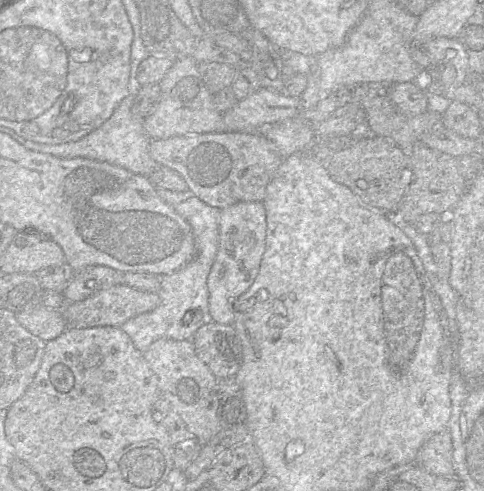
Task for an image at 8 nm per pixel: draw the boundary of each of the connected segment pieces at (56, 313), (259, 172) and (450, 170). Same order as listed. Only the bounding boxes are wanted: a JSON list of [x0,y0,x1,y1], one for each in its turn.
[[15,305,66,342],[151,132,283,209],[393,143,468,224]]

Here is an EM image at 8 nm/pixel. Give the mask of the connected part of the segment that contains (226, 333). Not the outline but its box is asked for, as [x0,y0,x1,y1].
[191,322,241,379]

